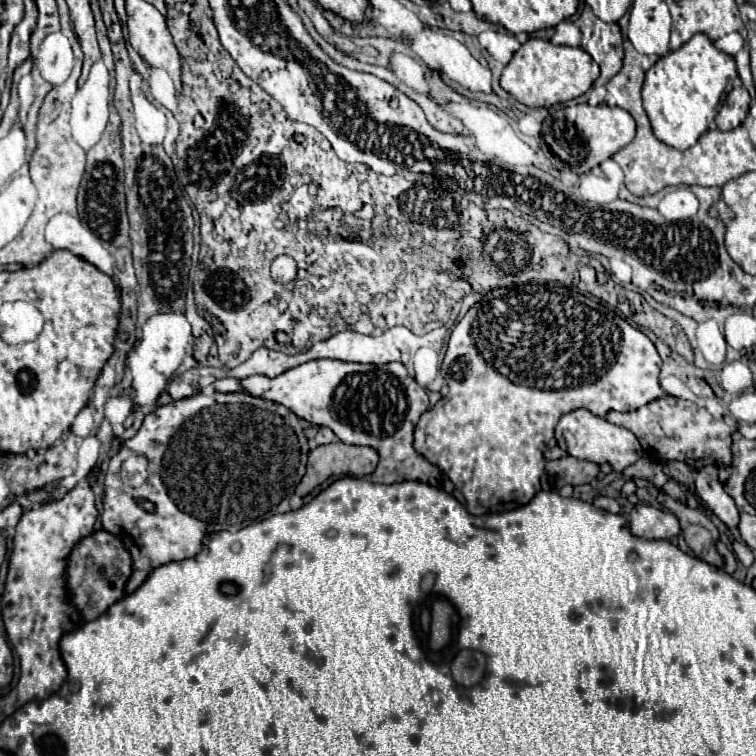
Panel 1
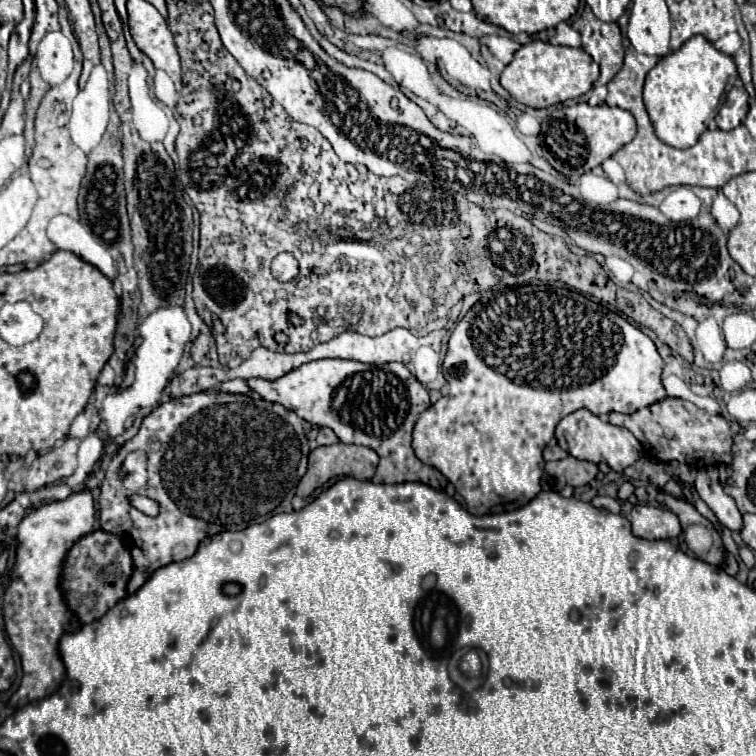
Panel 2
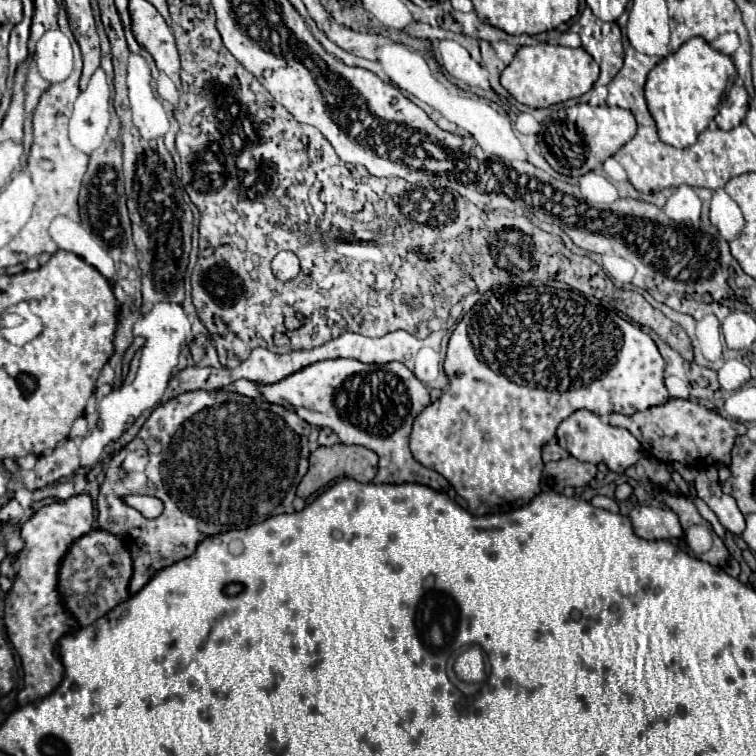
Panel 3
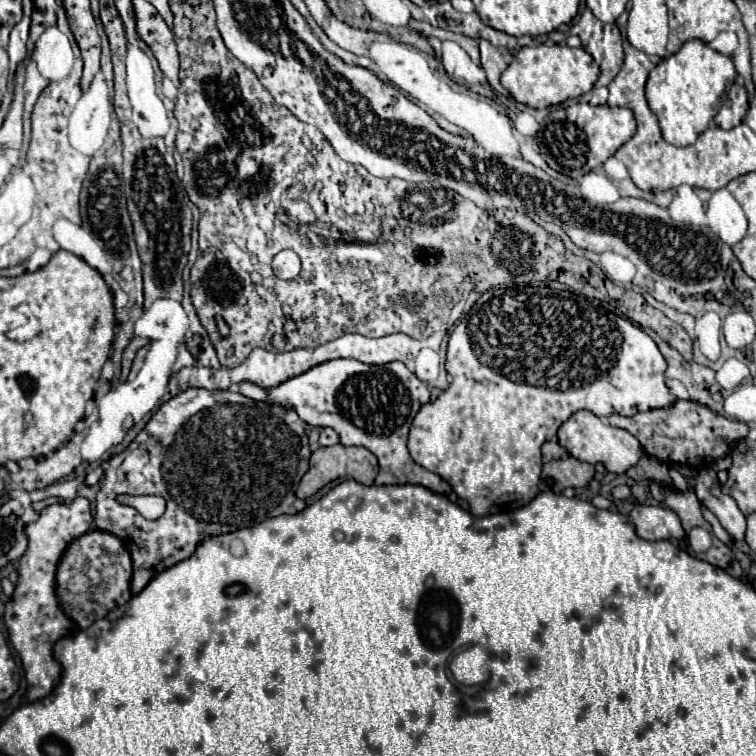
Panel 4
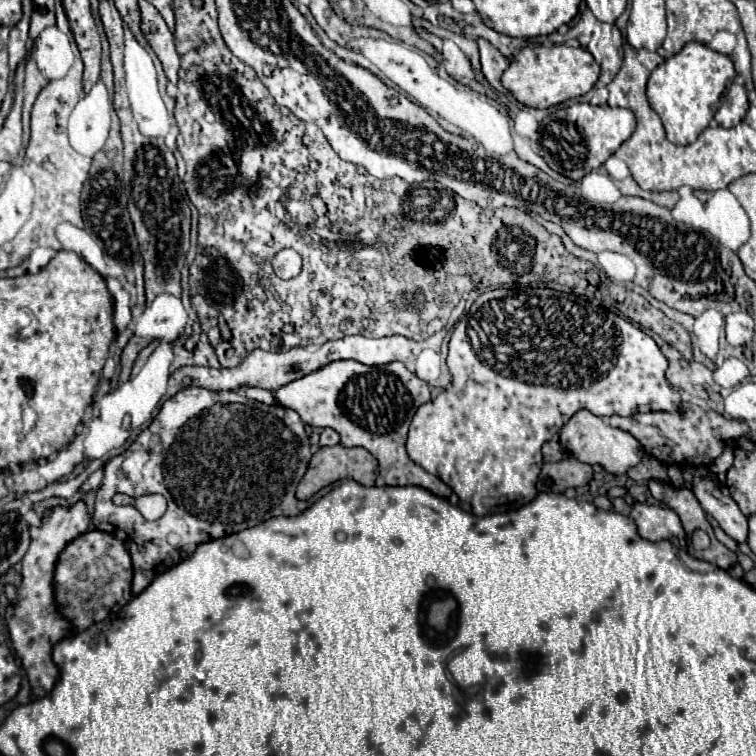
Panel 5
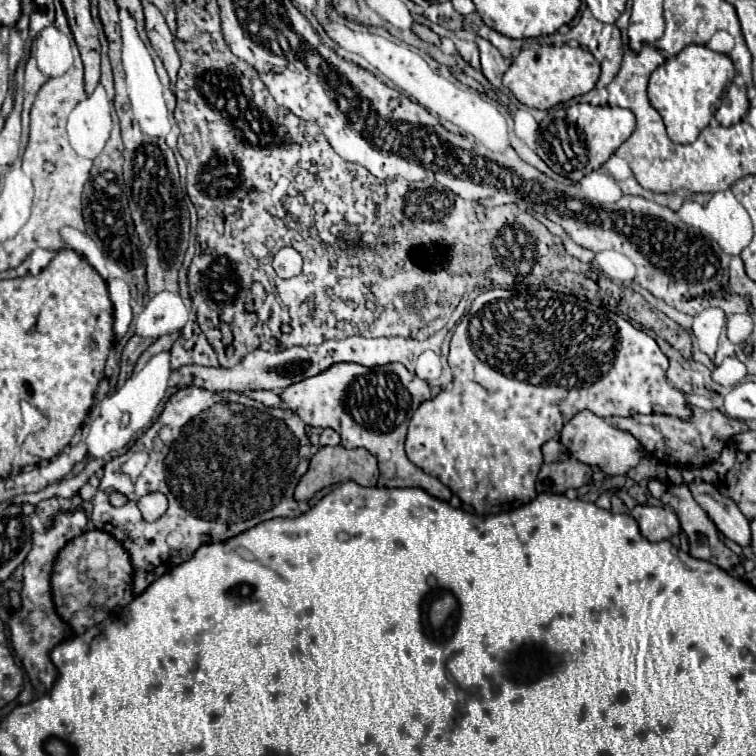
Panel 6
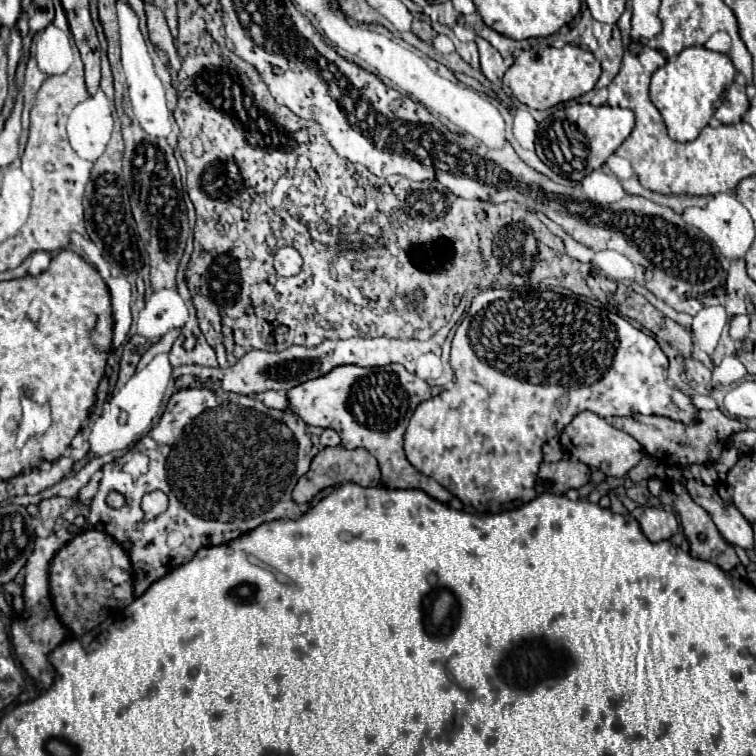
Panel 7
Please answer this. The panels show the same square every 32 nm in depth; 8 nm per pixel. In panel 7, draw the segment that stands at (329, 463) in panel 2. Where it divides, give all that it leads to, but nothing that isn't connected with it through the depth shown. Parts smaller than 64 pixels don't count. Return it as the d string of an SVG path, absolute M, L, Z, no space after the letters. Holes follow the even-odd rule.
M340 446L334 448L324 448L320 450L314 458L312 458L312 466L310 470L298 480L296 488L294 488L294 502L302 504L302 502L310 502L320 490L336 486L338 480L346 480L346 482L356 482L360 486L378 486L380 482L380 470L378 470L378 462L376 458L364 450L364 448L356 448L356 450L346 450Z

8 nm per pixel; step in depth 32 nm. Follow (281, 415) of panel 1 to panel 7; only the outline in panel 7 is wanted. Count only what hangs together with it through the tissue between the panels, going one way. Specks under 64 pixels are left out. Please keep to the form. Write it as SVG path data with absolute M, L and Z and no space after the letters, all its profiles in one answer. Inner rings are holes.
M184 388L172 394L158 424L146 436L142 436L122 458L116 458L102 468L104 476L100 480L96 496L92 498L88 522L96 530L108 532L128 552L134 568L134 596L142 596L158 578L192 560L192 556L202 546L226 544L254 530L262 522L278 518L300 518L302 512L292 500L292 490L298 478L302 478L310 468L310 448L312 442L306 432L306 424L292 410L272 410L256 398L234 392ZM134 452L144 452L150 458L148 472L142 474L138 480L132 480L130 474L122 472L124 462ZM112 490L126 496L126 504L122 508L110 508L106 504L106 496ZM154 490L162 490L164 494L168 494L170 506L156 520L146 522L142 518L140 500L144 494Z

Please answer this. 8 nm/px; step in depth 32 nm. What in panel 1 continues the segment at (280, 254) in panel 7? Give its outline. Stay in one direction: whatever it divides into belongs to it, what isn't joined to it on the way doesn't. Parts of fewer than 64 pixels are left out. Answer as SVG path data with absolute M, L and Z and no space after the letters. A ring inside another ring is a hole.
M278 256L272 262L272 278L278 284L288 284L296 278L296 262L290 256Z

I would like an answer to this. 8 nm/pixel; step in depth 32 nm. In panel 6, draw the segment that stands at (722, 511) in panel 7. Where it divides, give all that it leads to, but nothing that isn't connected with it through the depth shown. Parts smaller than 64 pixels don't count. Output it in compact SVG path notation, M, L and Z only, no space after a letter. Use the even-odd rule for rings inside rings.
M692 482L690 492L724 536L738 542L740 546L748 546L748 518L740 512L734 500L722 496L718 488L708 482Z

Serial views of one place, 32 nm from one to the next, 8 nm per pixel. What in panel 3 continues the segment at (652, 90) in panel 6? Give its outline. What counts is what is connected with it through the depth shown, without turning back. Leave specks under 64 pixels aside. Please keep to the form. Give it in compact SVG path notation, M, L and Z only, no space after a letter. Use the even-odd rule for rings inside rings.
M694 36L692 40L684 42L676 52L662 58L648 72L644 86L644 98L656 122L660 140L674 148L692 146L698 134L708 128L710 120L714 120L728 84L728 76L736 76L732 58L714 50L700 36Z

